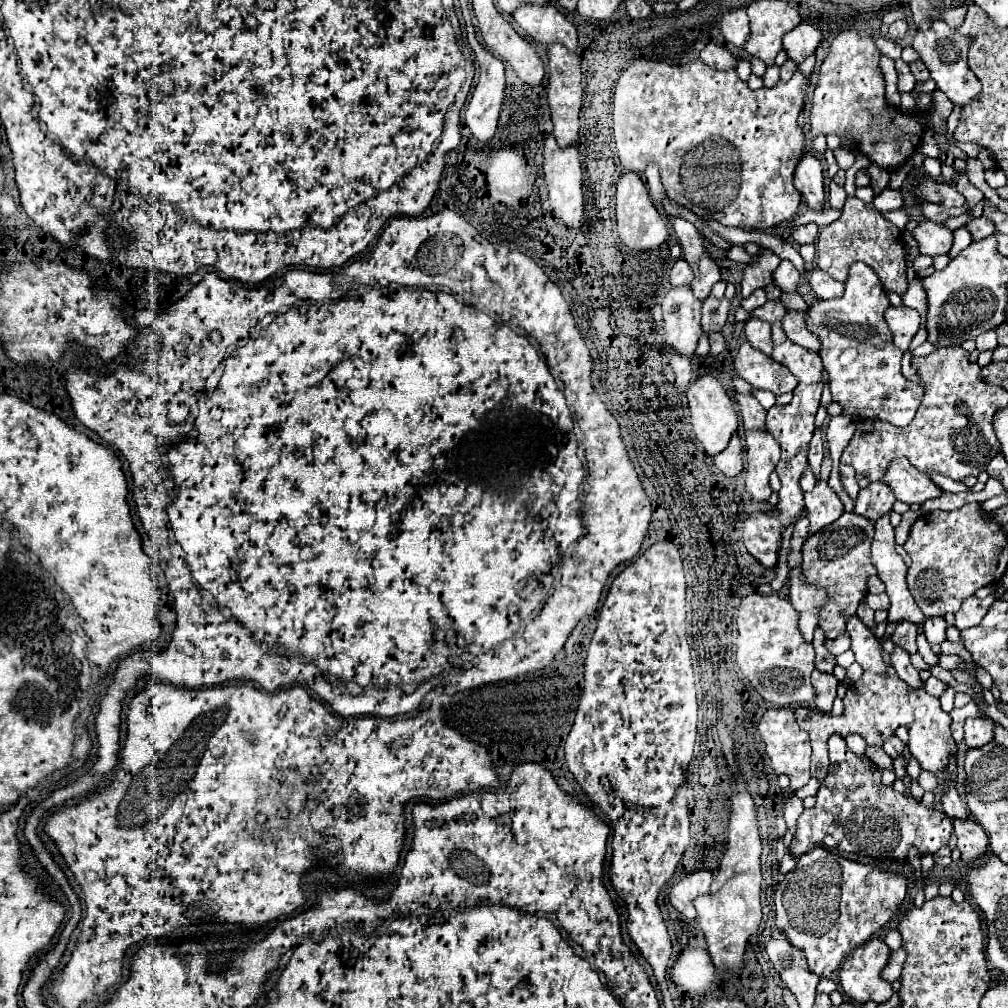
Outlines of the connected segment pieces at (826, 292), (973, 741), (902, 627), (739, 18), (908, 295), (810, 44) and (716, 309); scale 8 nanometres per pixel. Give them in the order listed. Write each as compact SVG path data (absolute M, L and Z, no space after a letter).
M811 268L809 270L809 286L815 292L817 298L821 300L829 300L829 298L839 298L845 290L843 282L833 280L827 272L823 272L821 268Z
M967 718L965 720L965 744L969 748L981 748L993 740L993 724L985 718Z
M899 622L891 640L893 644L897 644L899 648L903 648L909 654L917 652L917 644L915 644L915 636L917 636L917 626L915 624L907 624L907 622Z
M743 8L725 12L721 18L721 34L727 44L733 46L743 46L747 36L749 36L749 20L747 12Z
M917 278L911 280L911 284L907 286L907 292L901 296L903 304L909 306L909 308L915 308L921 316L925 316L927 312L927 296L925 296L925 290L921 286L921 282Z
M799 24L787 36L783 36L783 50L789 60L793 60L797 66L815 52L815 48L821 42L821 30L813 24Z
M709 296L707 300L703 300L703 332L709 336L711 332L721 332L721 328L727 322L729 316L729 300L727 298L713 298Z

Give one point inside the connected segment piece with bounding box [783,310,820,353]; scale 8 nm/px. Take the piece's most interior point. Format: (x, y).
(793, 324)

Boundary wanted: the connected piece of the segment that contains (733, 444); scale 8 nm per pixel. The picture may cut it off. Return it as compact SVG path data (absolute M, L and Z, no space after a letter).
M733 434L729 446L717 454L715 458L715 466L725 474L725 476L737 476L743 470L743 446L737 434Z

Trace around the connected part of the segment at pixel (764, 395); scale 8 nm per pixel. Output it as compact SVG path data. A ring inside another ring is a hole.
M753 389L752 394L766 411L776 404L775 395L769 391Z

